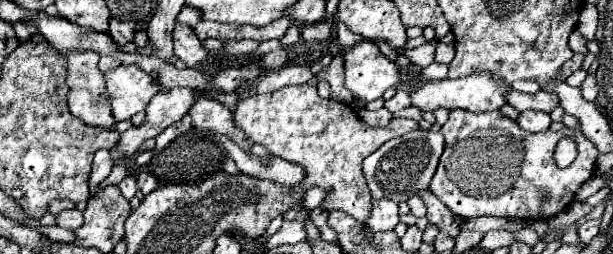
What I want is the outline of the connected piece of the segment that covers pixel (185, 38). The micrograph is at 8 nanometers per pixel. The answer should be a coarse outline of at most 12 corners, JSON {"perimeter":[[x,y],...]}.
{"perimeter":[[176,23],[174,55],[188,67],[206,59],[192,27]]}

